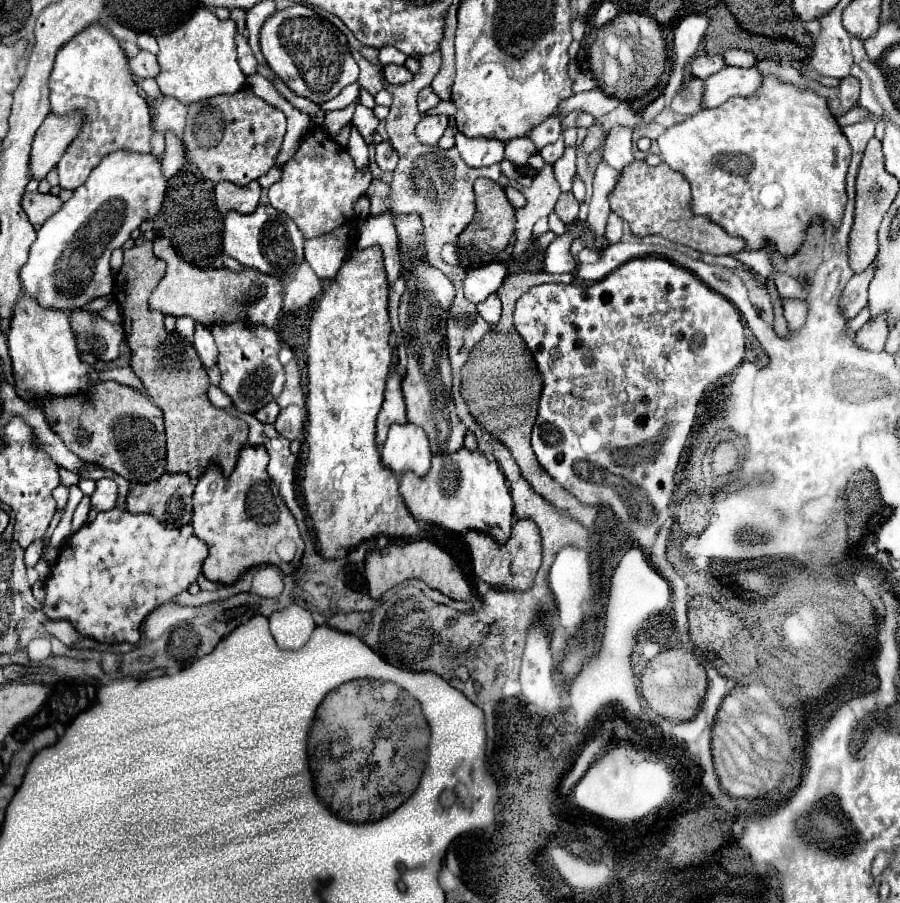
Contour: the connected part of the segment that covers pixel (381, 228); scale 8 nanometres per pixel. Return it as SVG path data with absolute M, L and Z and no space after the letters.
M388 212L380 214L370 214L366 220L362 220L358 238L356 238L358 248L370 248L370 246L380 246L384 252L384 266L388 274L388 282L394 282L400 276L400 262L392 262L392 258L398 252L398 236L392 224L392 216Z

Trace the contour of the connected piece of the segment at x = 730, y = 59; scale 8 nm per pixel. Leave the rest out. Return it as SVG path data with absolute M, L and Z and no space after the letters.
M728 50L724 52L724 60L730 66L740 66L740 68L752 68L758 64L758 58L746 50Z

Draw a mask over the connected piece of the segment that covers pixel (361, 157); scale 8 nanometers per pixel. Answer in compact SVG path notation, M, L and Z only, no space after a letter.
M354 126L350 130L346 150L352 156L352 160L356 162L358 168L368 168L368 164L370 164L370 160L368 160L368 146L366 146L364 138L360 136L360 132Z

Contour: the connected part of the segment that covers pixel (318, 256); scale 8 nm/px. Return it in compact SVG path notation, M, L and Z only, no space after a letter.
M340 228L334 234L328 234L328 238L312 238L304 242L304 260L312 266L316 276L320 280L334 278L344 256L348 250L348 240L352 240L356 234L352 228Z

